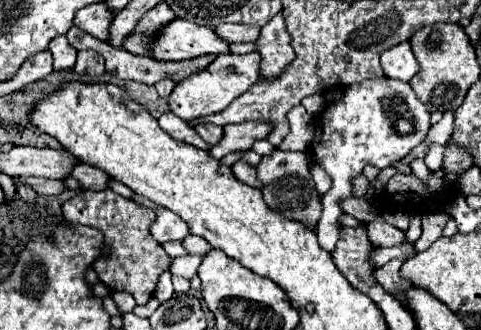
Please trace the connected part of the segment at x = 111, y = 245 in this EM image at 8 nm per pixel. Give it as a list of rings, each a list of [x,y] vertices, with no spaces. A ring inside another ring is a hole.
[[[107,188],[101,192],[81,190],[79,194],[75,194],[73,198],[63,202],[61,216],[71,226],[83,224],[83,226],[91,226],[91,228],[97,228],[99,232],[103,232],[103,236],[105,236],[103,250],[109,254],[103,254],[101,258],[97,258],[93,262],[93,268],[95,268],[99,280],[111,292],[125,290],[125,292],[133,294],[137,304],[145,304],[151,298],[159,276],[169,268],[169,260],[171,260],[167,256],[167,252],[163,250],[163,246],[159,242],[155,242],[149,232],[149,224],[155,220],[153,210],[149,210],[133,200],[127,200]]]

